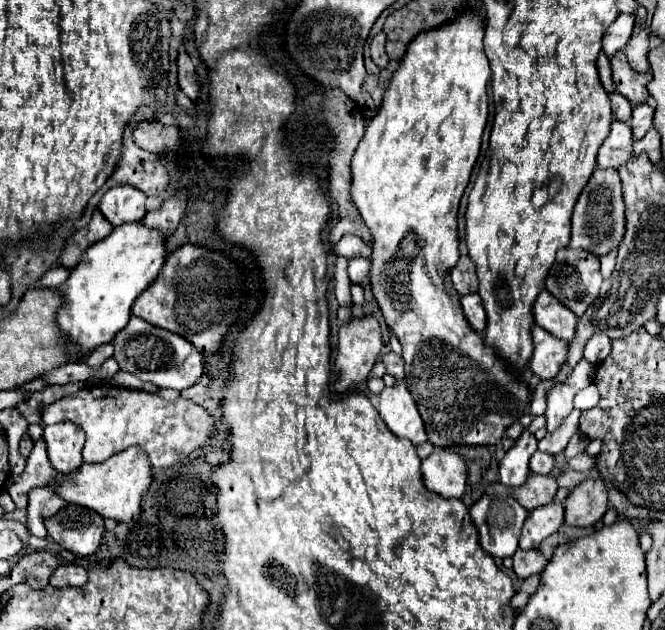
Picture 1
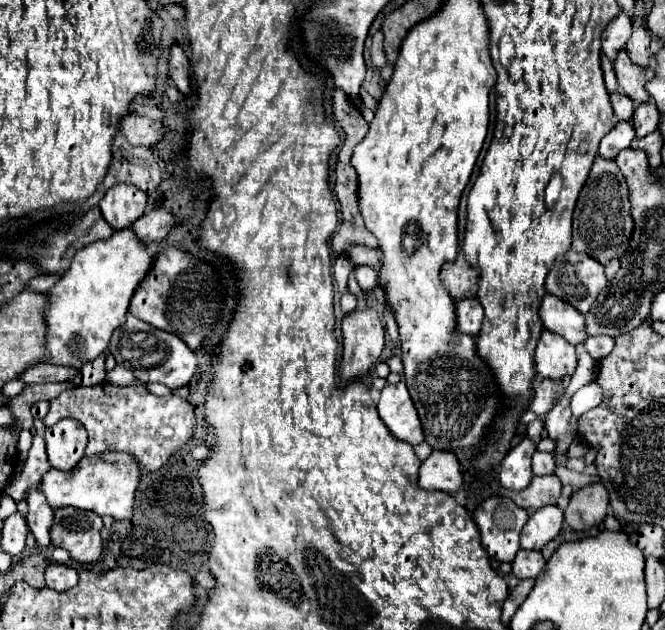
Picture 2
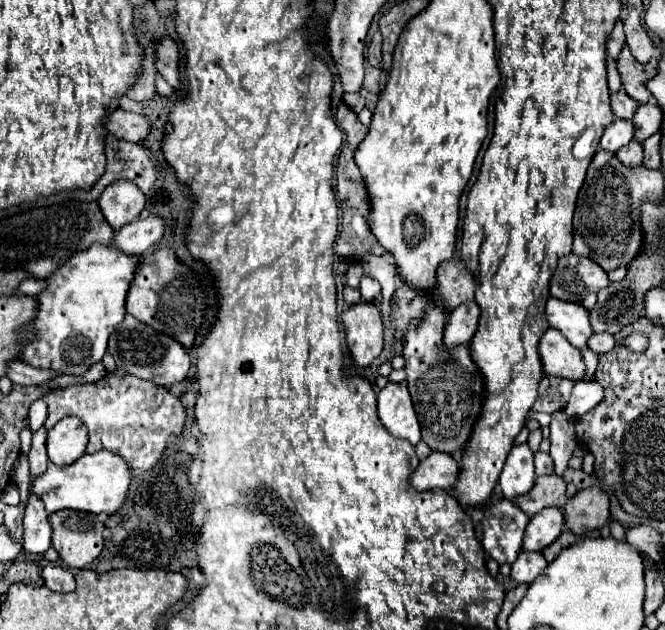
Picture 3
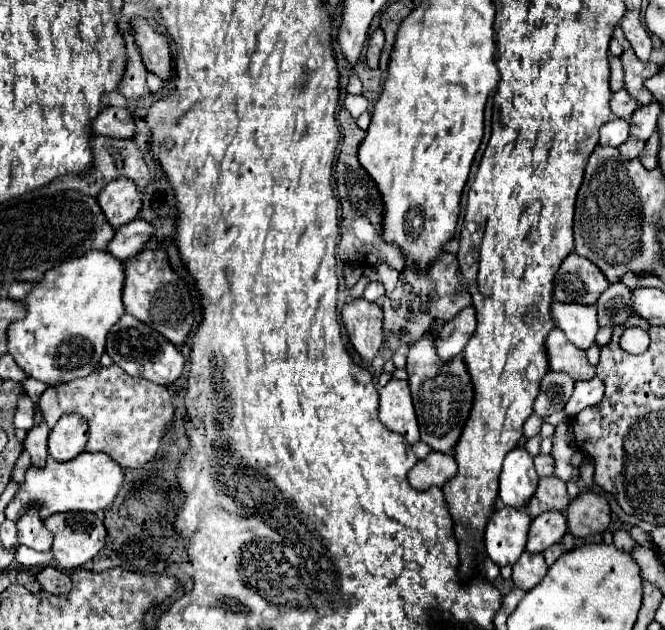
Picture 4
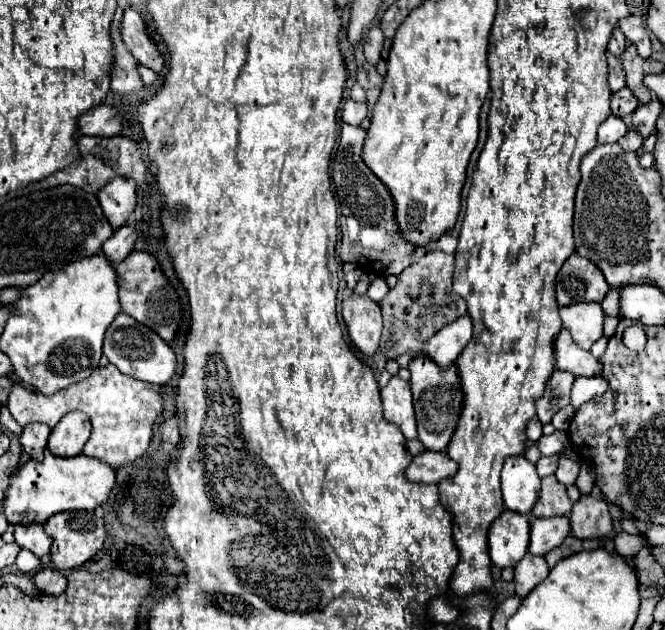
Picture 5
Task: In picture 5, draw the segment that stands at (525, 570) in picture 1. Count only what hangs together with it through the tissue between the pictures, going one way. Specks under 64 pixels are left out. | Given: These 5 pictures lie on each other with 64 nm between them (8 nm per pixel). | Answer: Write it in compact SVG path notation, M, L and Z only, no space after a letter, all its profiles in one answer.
M526 552L526 556L514 568L516 594L524 598L532 588L536 588L548 576L548 572L550 570L548 570L544 556L534 556L534 554Z

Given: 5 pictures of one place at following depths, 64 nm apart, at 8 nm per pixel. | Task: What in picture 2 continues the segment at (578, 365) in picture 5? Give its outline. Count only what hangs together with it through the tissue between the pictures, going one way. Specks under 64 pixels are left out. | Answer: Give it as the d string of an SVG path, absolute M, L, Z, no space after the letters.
M544 330L540 334L534 366L542 378L562 378L570 376L576 370L576 350L562 336Z

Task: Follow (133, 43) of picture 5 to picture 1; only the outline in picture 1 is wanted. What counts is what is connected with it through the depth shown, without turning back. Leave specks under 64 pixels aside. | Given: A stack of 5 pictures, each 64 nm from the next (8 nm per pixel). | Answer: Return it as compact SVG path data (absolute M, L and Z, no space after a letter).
M186 52L178 54L178 84L180 84L182 92L192 102L198 100L202 84L200 84L200 78L198 78L196 70L194 70L194 64L192 64L192 60L190 60L190 56Z

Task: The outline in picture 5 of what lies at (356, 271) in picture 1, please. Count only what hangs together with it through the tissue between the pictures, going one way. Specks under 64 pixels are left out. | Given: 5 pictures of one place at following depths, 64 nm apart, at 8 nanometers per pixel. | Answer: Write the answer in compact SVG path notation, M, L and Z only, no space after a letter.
M376 278L372 284L370 284L370 288L368 288L368 298L372 298L374 302L380 302L386 294L388 294L388 284L386 284L386 280L384 278Z

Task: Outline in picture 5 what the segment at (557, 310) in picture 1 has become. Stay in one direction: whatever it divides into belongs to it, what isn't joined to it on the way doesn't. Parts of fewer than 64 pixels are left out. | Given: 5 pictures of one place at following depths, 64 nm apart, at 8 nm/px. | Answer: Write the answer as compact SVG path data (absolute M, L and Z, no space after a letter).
M570 304L560 308L562 326L572 334L574 342L582 350L590 350L590 346L602 336L604 314L600 304Z

